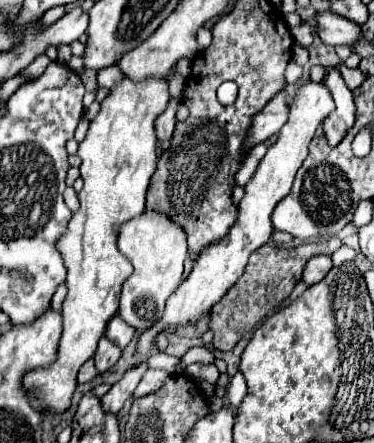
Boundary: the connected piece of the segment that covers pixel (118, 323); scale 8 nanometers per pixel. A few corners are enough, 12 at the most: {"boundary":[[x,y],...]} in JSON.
{"boundary":[[120,316],[106,326],[106,338],[122,350],[136,336]]}

